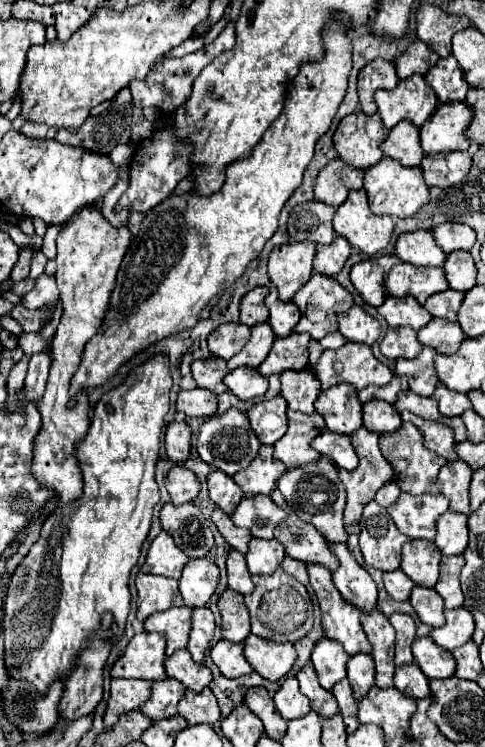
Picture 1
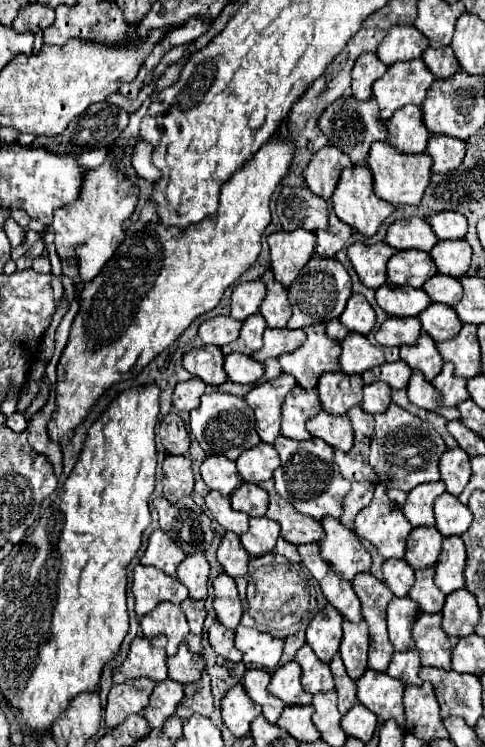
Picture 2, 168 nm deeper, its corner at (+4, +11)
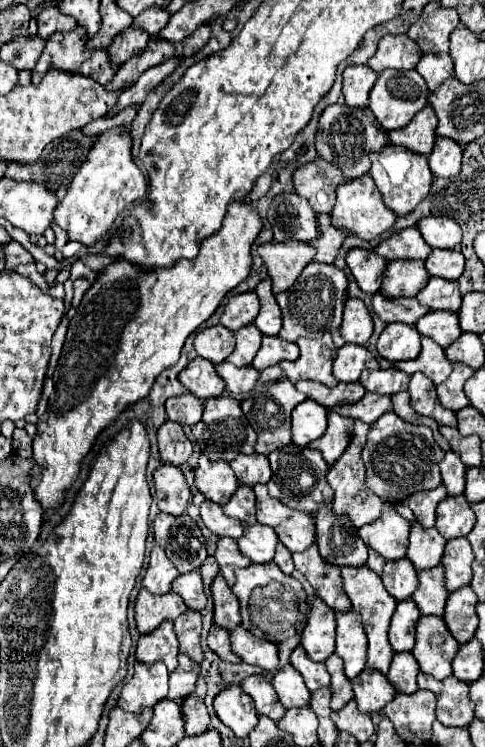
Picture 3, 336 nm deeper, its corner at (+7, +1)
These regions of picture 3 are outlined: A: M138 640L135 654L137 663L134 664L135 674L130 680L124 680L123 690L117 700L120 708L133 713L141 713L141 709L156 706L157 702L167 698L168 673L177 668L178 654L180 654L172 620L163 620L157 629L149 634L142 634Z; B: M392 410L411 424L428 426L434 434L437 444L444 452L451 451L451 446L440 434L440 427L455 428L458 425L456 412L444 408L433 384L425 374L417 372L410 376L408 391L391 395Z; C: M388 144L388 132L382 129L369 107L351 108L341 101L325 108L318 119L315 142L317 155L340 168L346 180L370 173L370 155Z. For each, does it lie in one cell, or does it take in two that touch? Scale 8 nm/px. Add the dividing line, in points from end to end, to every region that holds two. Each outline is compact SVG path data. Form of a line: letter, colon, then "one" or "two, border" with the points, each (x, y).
A: two, border (137, 661), (150, 663), (159, 659), (168, 672)
B: two, border (408, 391), (410, 406), (419, 414), (432, 417), (440, 426)
C: one

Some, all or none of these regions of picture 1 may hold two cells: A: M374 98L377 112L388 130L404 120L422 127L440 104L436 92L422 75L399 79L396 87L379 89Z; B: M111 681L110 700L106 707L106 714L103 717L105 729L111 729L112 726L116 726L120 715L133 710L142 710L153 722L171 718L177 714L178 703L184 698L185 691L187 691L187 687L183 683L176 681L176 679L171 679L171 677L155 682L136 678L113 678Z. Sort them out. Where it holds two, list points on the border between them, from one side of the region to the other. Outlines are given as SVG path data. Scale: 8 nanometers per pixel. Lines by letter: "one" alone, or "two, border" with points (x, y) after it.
A: one
B: two, border (152, 682), (150, 696), (141, 706), (141, 709)

